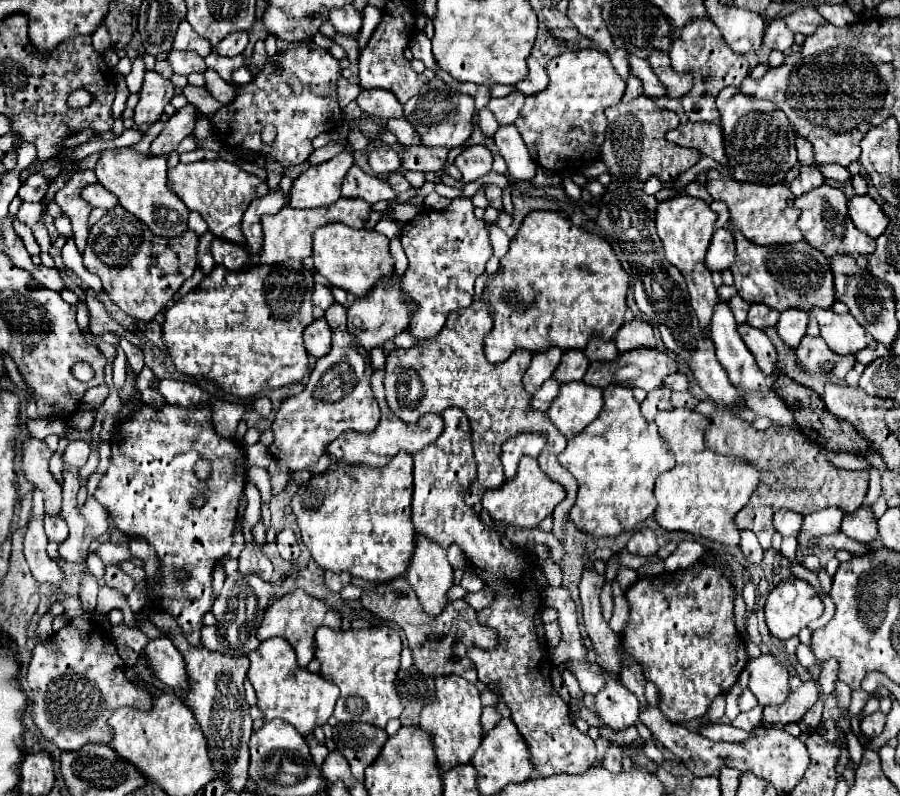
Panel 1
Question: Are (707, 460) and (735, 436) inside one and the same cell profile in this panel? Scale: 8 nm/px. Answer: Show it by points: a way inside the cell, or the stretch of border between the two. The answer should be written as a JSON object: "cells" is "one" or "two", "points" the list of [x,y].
{"cells":"two","points":[[709,423],[705,432],[705,444],[708,446],[708,449],[720,455],[726,454],[730,457],[744,458],[748,462]]}

